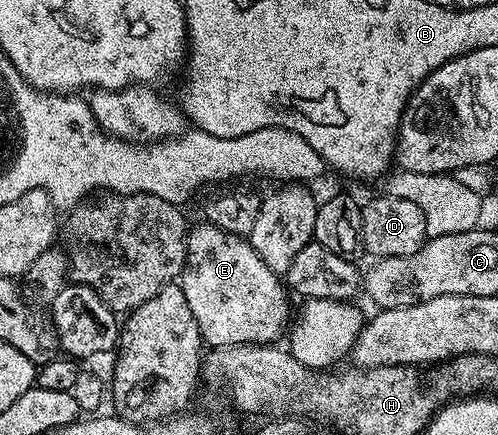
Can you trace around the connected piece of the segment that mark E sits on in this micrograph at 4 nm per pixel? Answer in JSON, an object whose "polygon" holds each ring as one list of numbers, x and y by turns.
{"polygon":[[200,222,196,228,194,225,187,233,187,261,183,267,181,287,189,301,189,310,193,310,193,318,197,318,204,345,211,348,238,344,274,345,278,341,275,339,288,331,293,316,291,304,287,301,288,285,281,279,280,273,265,266,261,254,253,250,250,239,234,236,206,222]]}

